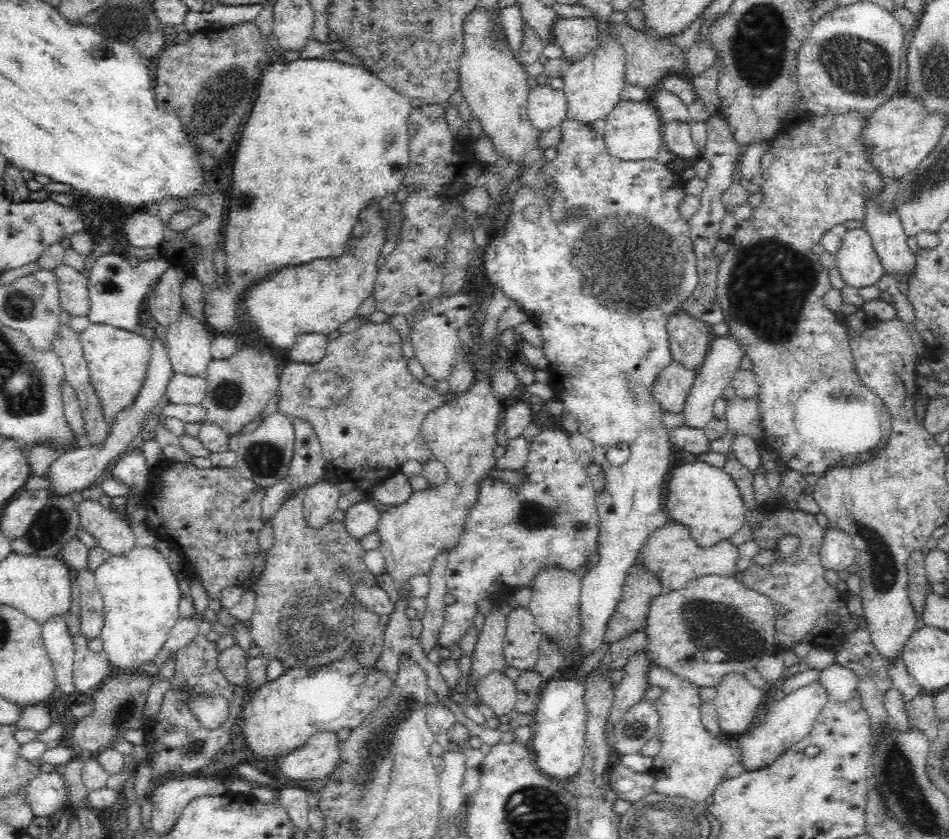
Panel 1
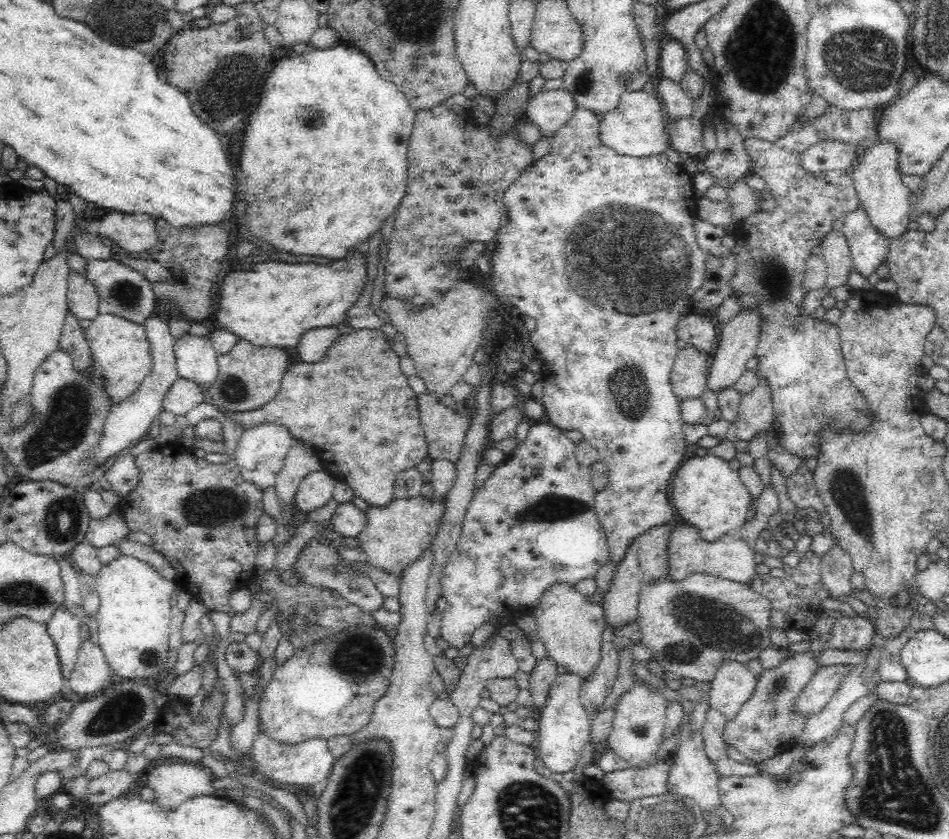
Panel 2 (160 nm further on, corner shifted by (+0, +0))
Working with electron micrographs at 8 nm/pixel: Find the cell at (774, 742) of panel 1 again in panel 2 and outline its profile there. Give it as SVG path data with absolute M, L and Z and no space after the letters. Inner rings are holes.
M830 664L820 667L802 689L793 708L803 714L813 715L820 712L839 689L846 675L856 667L856 664Z

